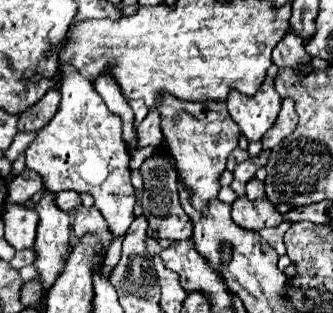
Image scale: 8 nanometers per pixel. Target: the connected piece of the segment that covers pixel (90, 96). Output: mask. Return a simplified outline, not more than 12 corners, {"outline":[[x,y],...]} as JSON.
{"outline":[[72,66],[26,166],[90,194],[112,234],[136,200],[122,120]]}

